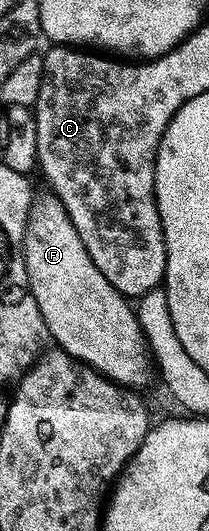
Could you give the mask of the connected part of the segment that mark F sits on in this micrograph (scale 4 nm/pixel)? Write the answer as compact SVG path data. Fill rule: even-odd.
M45 191L45 193L37 192L32 198L32 210L28 216L28 226L26 227L26 235L24 236L24 262L26 263L26 275L28 276L28 286L34 295L34 303L38 303L38 311L45 321L48 328L48 336L59 348L65 349L70 356L78 359L82 363L86 363L92 369L97 369L103 377L108 377L116 384L125 386L133 391L143 390L143 385L148 385L152 381L152 373L154 377L154 361L150 356L148 343L144 339L144 332L140 329L140 320L136 318L136 311L133 302L127 297L123 297L120 292L109 283L106 275L102 275L102 271L98 271L98 267L94 267L94 259L90 259L90 251L86 251L86 247L82 247L82 239L78 239L78 231L74 231L74 223L70 219L70 215L66 211L66 207L56 198L55 193Z

